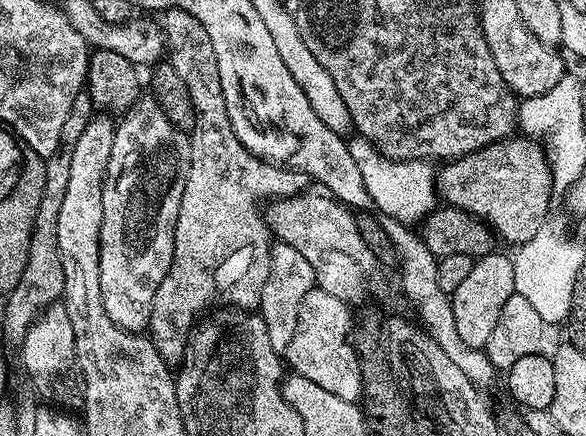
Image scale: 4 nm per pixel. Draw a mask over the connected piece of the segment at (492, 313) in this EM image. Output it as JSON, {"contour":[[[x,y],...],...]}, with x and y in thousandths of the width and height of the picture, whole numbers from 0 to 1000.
{"contour":[[[841,573],[807,603],[802,628],[782,647],[782,665],[768,672],[775,739],[782,748],[782,768],[788,773],[788,784],[795,784],[795,794],[829,794],[843,745],[850,739],[850,720],[857,720],[863,683],[870,683],[879,667],[877,610],[865,585],[860,589],[852,573]]]}

